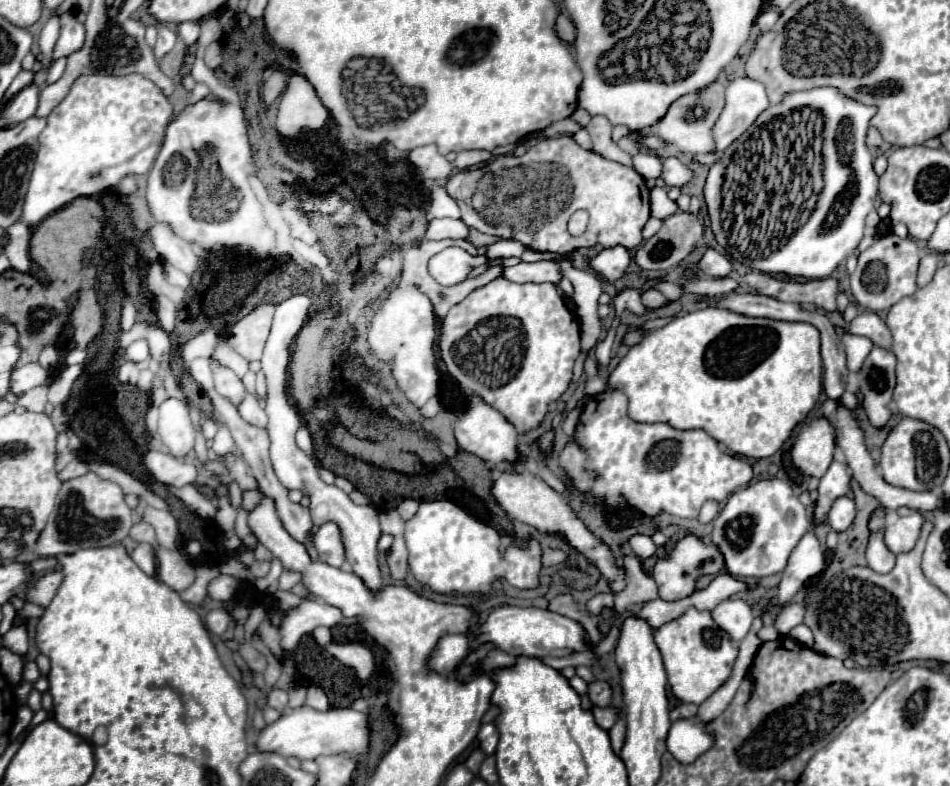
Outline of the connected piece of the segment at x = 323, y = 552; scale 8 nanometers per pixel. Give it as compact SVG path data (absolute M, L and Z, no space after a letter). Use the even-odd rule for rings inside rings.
M326 522L318 528L314 536L314 546L324 564L340 568L346 562L344 542L340 540L340 528L336 526L336 522Z

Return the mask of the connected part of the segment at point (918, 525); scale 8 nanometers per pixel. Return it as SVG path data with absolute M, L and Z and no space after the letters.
M910 512L908 516L898 516L886 526L886 546L894 554L910 552L920 538L920 530L924 526L924 516L920 512Z

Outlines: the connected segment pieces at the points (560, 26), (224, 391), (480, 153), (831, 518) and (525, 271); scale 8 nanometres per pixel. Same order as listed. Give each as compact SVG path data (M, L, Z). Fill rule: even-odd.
M562 14L558 16L558 20L556 20L556 32L558 32L558 36L566 44L572 44L576 40L576 28L574 28L574 24L572 24L572 20L568 16L562 16Z
M212 364L212 372L214 372L214 388L216 388L216 392L238 406L246 396L244 382L232 370L220 368L218 364Z
M464 150L464 152L458 152L458 158L454 160L454 166L456 166L456 170L466 170L470 166L488 162L492 158L494 158L494 154L486 152L486 150Z
M844 496L844 498L838 498L838 500L832 504L832 510L828 512L828 524L830 524L832 530L836 530L836 532L846 532L846 530L852 526L854 516L856 516L854 502Z
M520 262L516 266L504 266L502 276L512 282L552 282L558 284L562 274L554 262Z

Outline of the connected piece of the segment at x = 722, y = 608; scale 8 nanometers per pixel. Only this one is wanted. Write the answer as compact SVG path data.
M724 600L712 610L712 618L734 642L740 642L748 634L754 614L746 600Z

